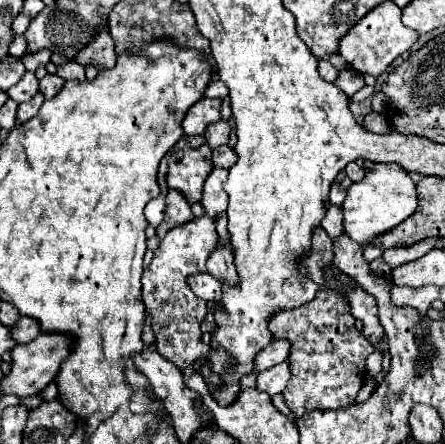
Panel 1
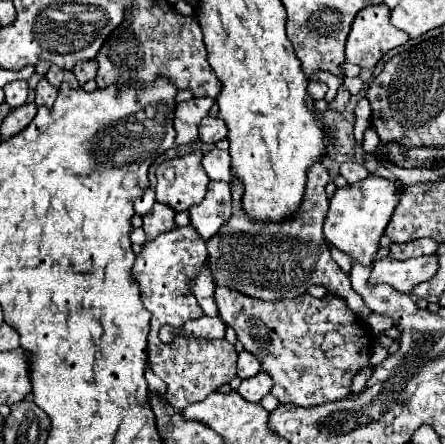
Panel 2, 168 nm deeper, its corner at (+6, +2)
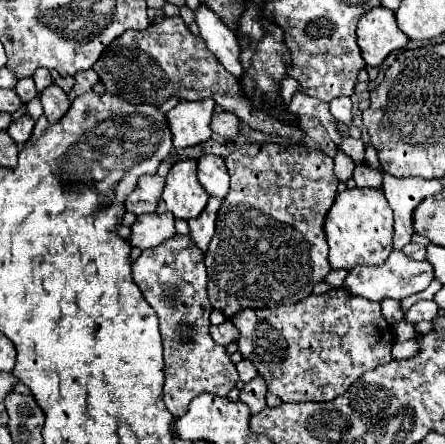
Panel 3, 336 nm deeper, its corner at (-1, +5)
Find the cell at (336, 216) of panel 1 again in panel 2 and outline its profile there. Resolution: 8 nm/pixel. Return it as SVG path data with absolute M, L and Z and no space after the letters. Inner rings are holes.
M328 245L328 249L331 257L334 259L334 261L336 261L342 271L349 273L351 269L351 258L348 257L344 251L340 251L338 247L334 247L334 245Z

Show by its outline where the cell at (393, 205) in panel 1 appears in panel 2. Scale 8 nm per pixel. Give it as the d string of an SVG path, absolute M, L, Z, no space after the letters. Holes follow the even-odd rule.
M368 175L356 185L340 187L330 199L330 211L324 221L324 237L328 243L342 249L348 257L358 259L362 265L372 265L378 251L378 241L400 201L400 189L394 181L380 175Z

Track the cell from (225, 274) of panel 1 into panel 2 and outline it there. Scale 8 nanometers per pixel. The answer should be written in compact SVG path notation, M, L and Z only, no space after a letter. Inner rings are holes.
M216 285L214 299L218 305L220 319L226 325L236 329L238 341L244 345L244 349L254 353L262 363L262 371L266 371L274 379L272 395L280 403L312 407L312 405L322 405L328 401L340 401L350 393L352 377L368 365L372 333L346 307L344 299L340 297L328 295L328 297L316 299L304 293L300 297L284 299L284 301L256 301L252 297L244 297L244 293L236 293L236 289Z

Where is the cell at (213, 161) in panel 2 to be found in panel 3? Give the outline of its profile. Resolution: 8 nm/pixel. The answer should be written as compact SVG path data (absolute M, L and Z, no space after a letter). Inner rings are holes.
M201 156L197 160L197 178L211 198L225 198L229 190L229 172L221 156Z

